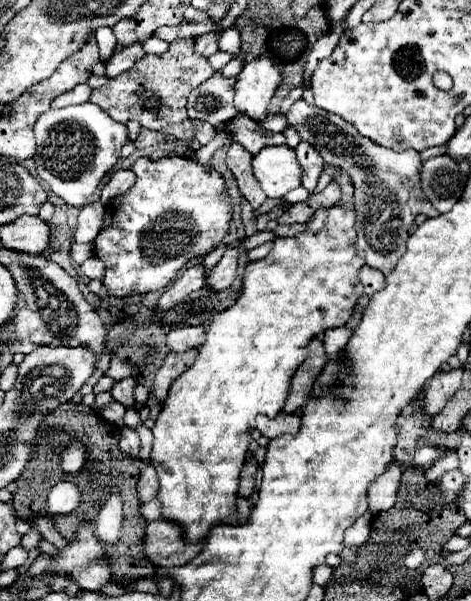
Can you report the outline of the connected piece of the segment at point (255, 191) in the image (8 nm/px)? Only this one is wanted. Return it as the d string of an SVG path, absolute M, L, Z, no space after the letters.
M231 143L229 151L227 151L227 157L225 157L227 167L235 175L243 197L253 205L253 209L259 209L265 203L267 197L261 191L261 185L257 183L257 179L253 175L251 159L253 159L253 155L245 147L241 147L239 143Z

